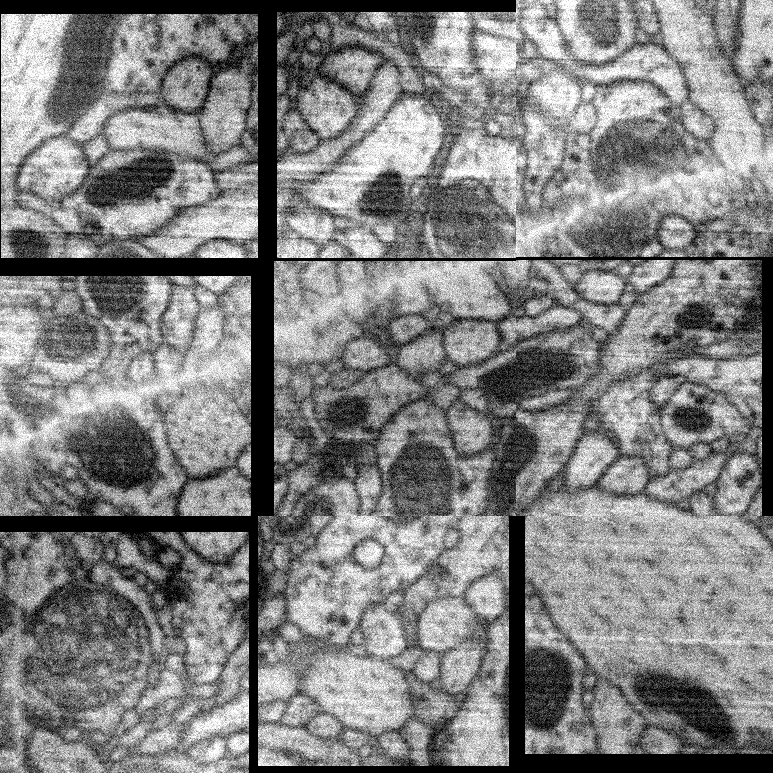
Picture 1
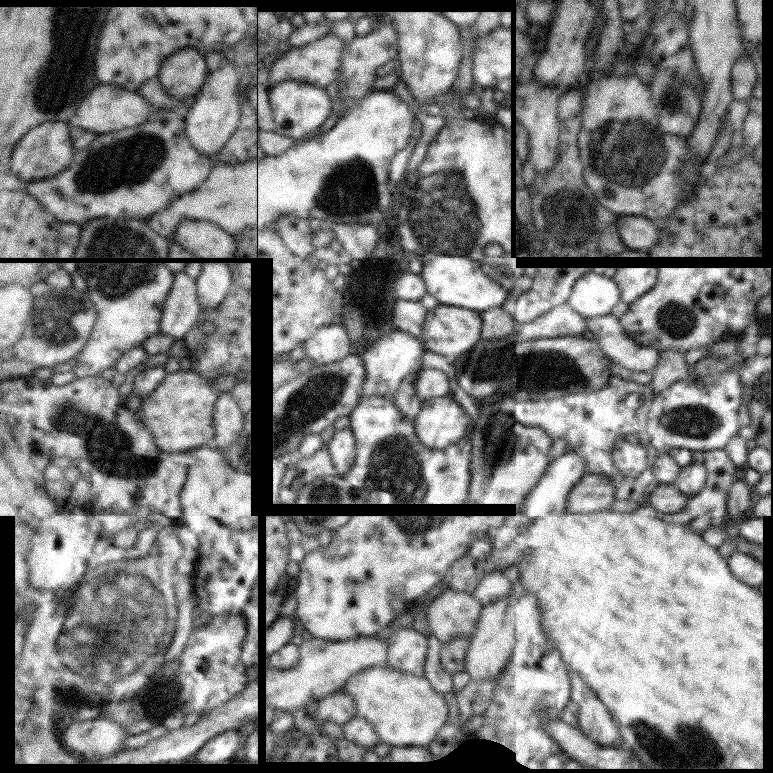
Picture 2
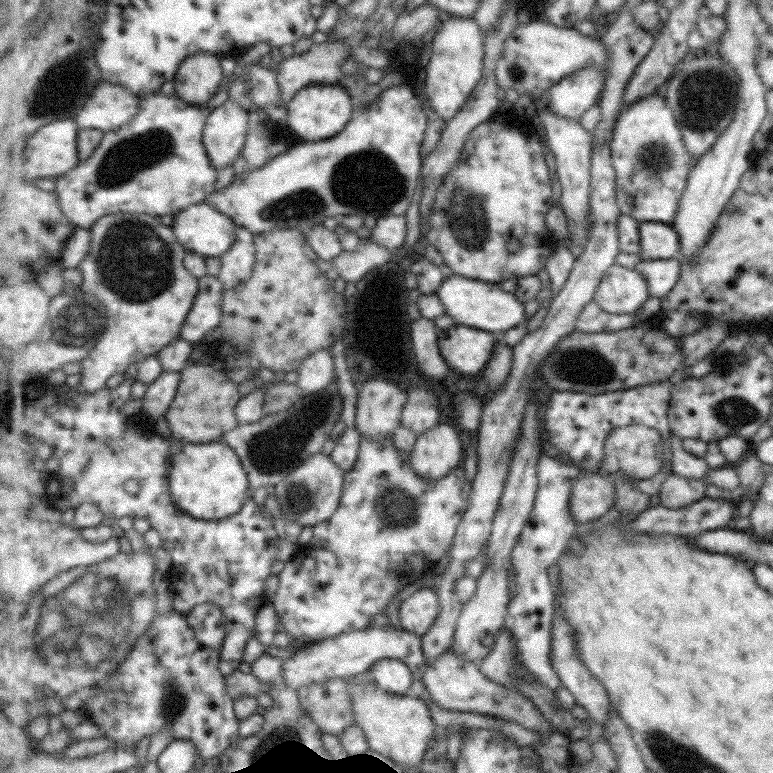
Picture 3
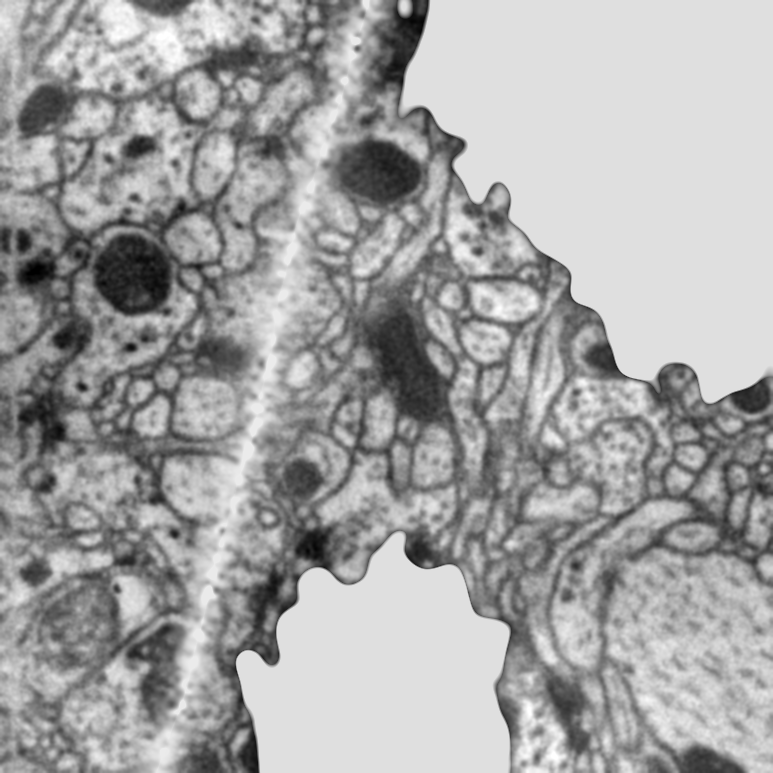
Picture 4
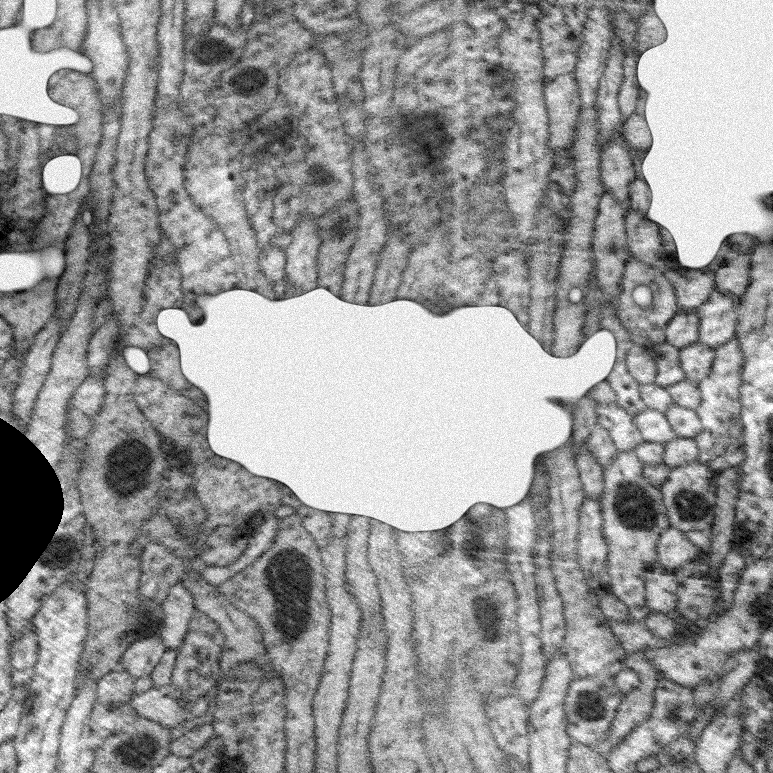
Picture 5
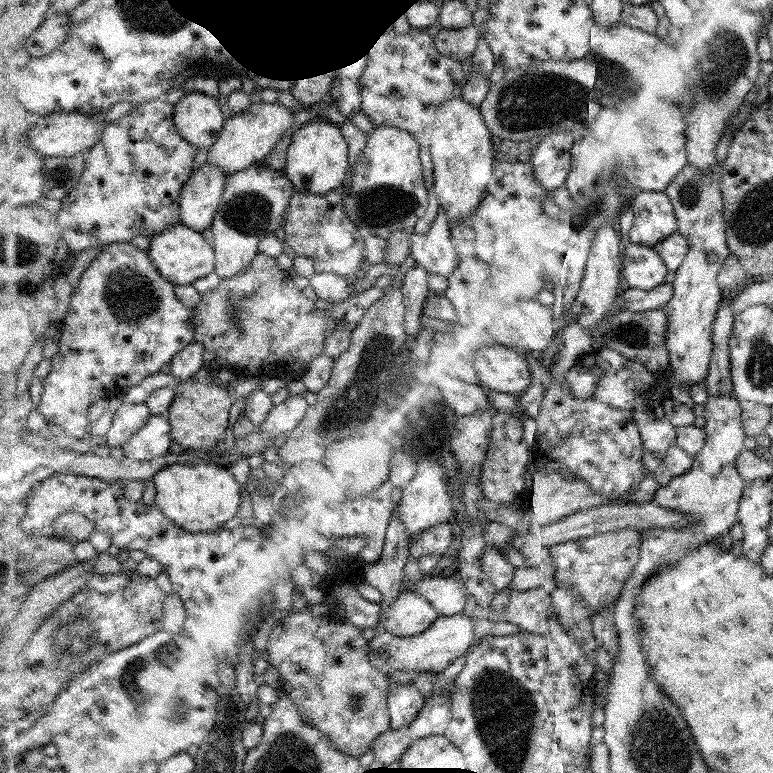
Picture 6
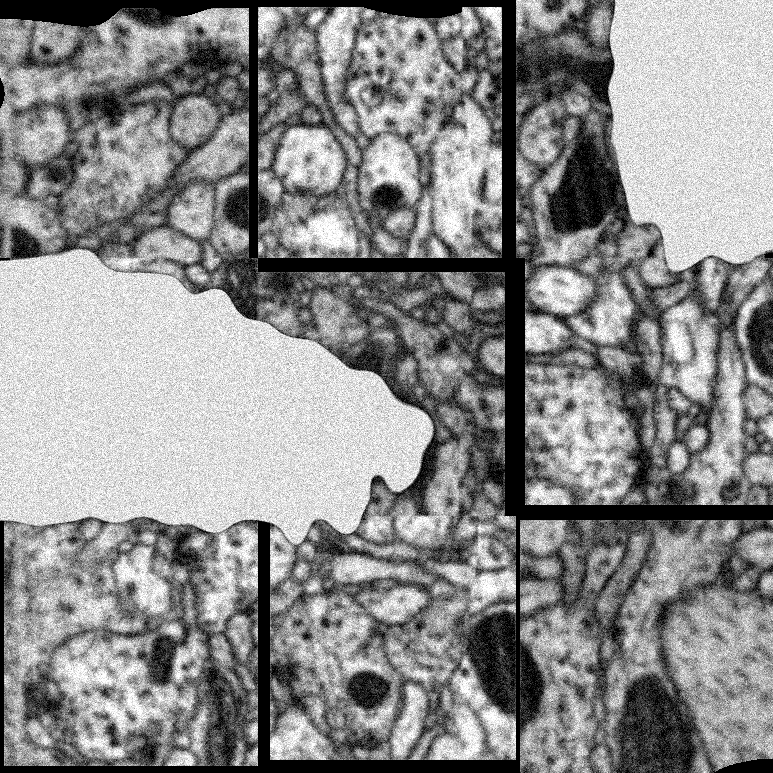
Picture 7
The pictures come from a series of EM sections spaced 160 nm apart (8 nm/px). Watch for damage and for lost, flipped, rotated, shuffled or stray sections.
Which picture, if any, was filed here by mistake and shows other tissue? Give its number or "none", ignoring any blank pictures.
5

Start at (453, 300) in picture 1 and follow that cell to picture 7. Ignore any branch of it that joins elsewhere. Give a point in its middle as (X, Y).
(555, 289)

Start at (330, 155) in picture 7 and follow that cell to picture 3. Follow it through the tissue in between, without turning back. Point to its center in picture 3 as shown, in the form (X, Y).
(318, 113)

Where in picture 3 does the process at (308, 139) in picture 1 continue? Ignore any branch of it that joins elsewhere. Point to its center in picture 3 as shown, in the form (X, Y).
(267, 91)

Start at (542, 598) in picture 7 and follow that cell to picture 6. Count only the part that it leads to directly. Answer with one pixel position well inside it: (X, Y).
(433, 652)

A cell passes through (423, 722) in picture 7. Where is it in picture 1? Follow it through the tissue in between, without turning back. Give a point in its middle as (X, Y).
(385, 633)

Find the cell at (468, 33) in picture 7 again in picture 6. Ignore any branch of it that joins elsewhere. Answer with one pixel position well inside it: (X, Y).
(460, 45)

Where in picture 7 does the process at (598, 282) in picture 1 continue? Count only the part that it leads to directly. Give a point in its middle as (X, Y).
(657, 270)

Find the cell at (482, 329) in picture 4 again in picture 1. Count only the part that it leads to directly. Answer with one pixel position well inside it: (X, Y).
(468, 342)

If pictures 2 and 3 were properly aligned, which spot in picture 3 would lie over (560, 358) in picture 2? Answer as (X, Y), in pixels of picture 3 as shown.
(578, 353)

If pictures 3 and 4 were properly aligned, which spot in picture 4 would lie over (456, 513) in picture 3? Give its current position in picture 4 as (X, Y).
(459, 503)

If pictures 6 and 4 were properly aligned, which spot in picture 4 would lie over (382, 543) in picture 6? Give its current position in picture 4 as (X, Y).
(381, 519)

